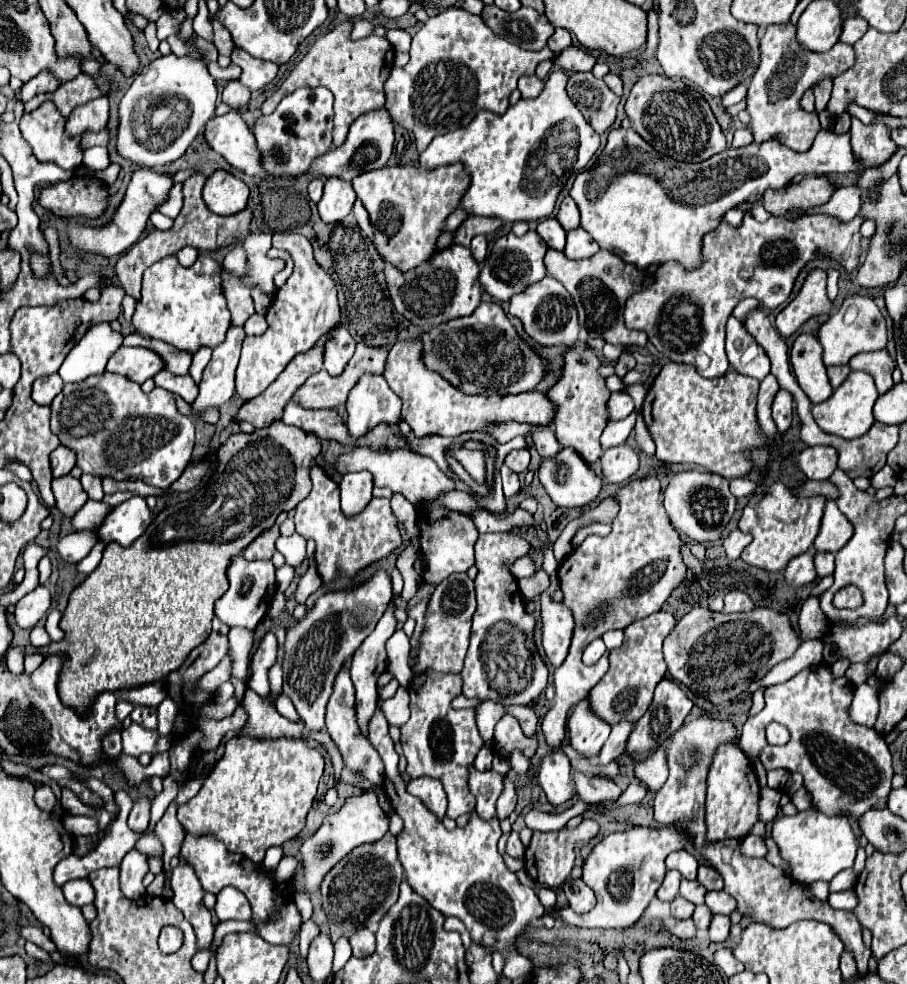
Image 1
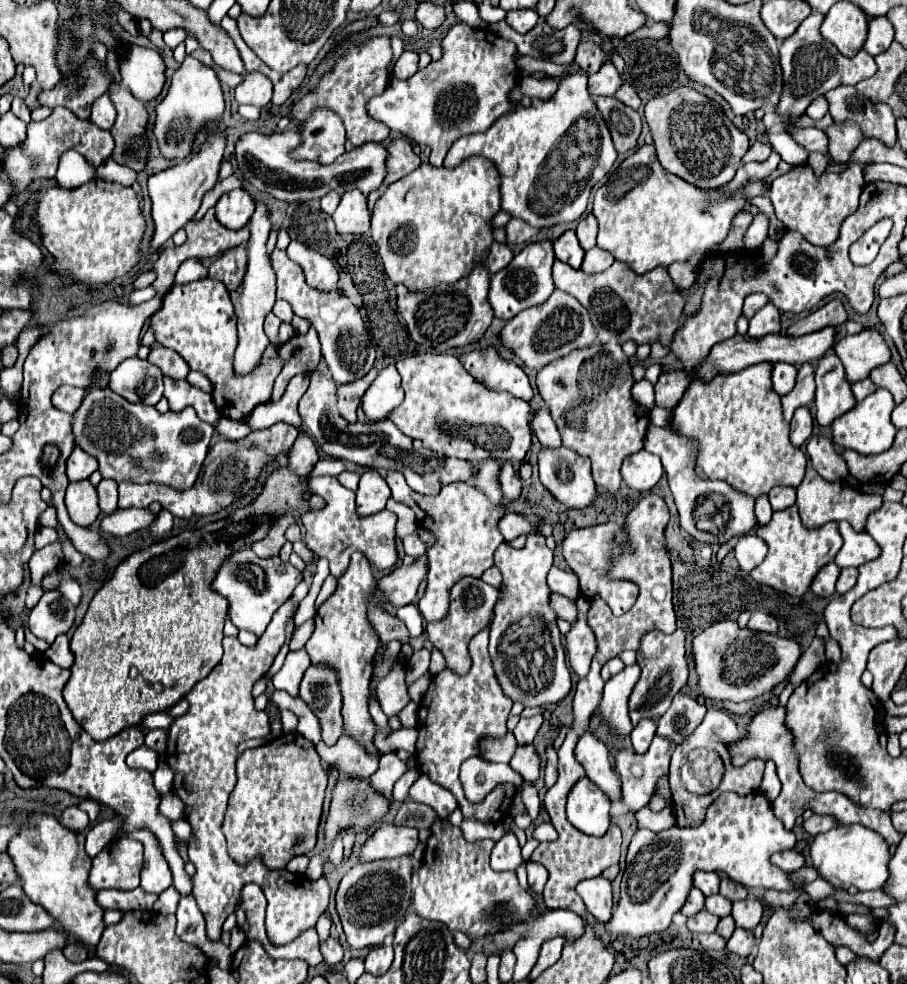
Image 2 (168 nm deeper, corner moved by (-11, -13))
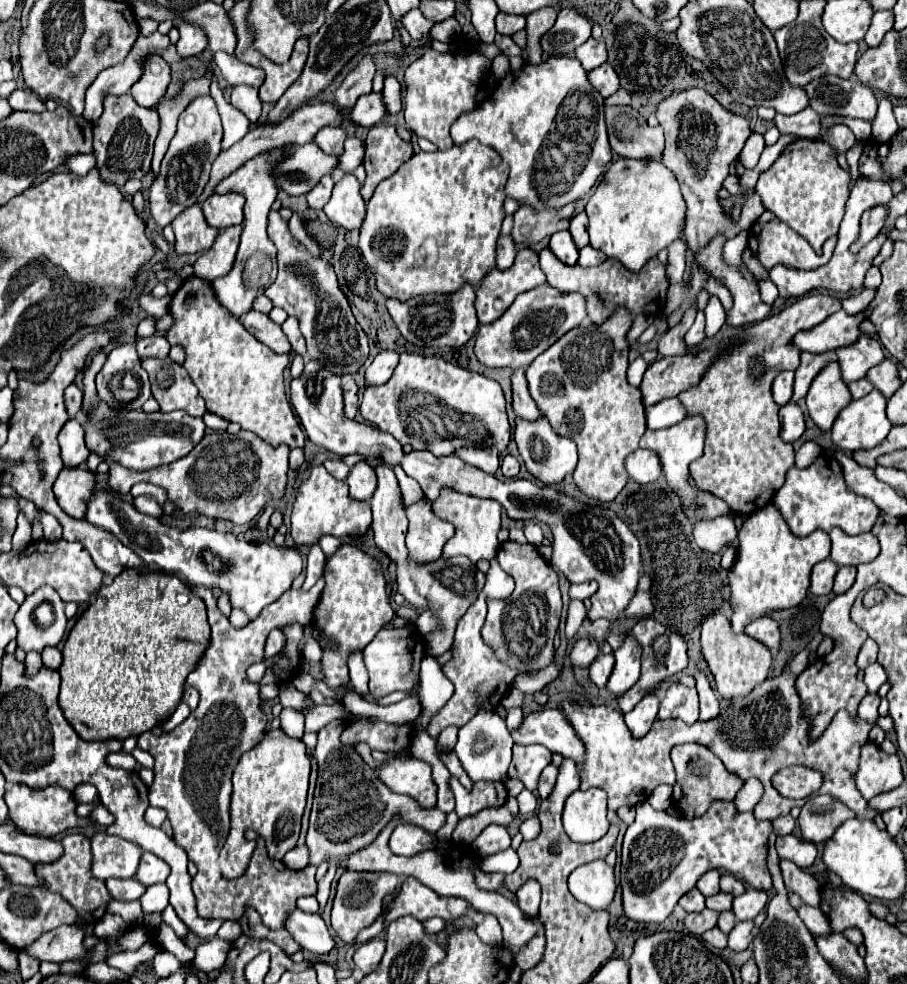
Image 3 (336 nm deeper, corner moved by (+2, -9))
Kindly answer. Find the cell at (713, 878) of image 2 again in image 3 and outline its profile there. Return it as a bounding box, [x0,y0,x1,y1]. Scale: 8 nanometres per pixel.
[696,871,720,897]

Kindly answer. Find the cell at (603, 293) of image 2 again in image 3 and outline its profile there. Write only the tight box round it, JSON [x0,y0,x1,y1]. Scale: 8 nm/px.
[540,247,668,325]

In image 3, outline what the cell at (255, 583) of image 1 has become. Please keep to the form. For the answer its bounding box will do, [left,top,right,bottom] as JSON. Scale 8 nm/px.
[86,487,302,619]

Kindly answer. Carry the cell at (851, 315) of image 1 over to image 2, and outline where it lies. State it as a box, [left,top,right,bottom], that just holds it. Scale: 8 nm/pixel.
[833,327,891,383]

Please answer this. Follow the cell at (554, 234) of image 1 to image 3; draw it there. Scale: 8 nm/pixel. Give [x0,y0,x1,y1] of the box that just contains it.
[550,231,578,265]

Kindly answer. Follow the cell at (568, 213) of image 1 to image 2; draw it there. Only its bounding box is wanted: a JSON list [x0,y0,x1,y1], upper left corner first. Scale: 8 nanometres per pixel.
[575,213,597,251]

